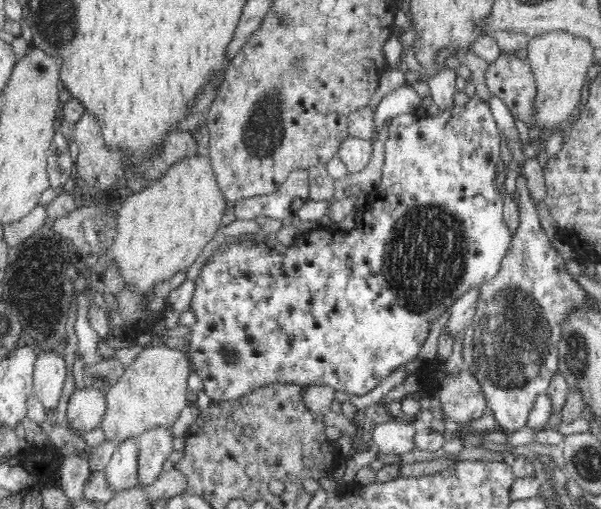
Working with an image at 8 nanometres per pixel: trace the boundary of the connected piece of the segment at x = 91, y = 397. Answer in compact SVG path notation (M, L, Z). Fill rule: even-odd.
M83 388L70 394L66 412L71 430L88 431L100 427L107 409L105 393L98 388Z

